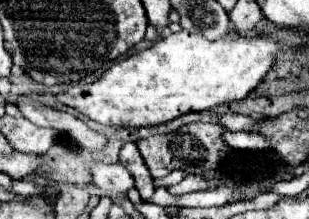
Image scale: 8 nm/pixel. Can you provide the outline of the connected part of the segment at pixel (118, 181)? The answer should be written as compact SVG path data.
M94 162L94 184L104 190L106 194L126 194L130 188L134 188L134 178L132 174L120 166L120 164L104 164L104 162Z

